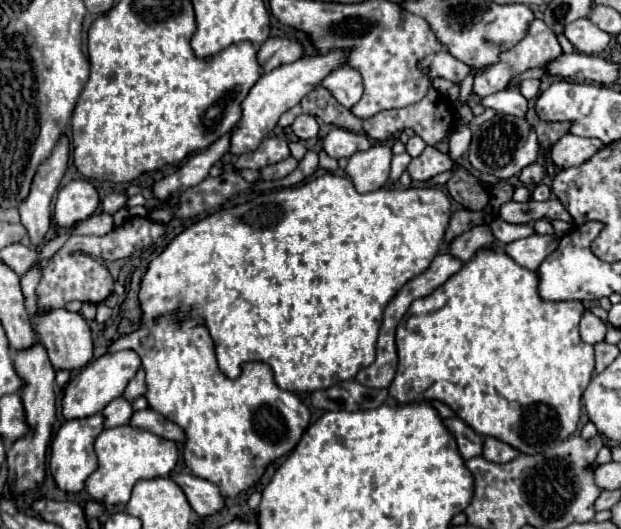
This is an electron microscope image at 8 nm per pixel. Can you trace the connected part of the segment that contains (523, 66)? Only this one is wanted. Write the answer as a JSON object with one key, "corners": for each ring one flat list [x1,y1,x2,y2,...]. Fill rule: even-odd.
{"corners":[[535,19,531,23,531,29,527,33,527,37,523,41,519,41,515,47,511,47,509,51,503,51,499,55,499,61,493,63,493,65,487,65,483,69,483,73,477,73,475,75,475,83,473,83,473,91,481,97,487,97,491,93,497,93,497,91,503,91,505,87,509,87,511,79,515,79,517,75,525,73,527,69,535,69,535,67,543,67,551,61,555,61,557,57,563,55,563,49,557,41,557,37,553,35,553,31,549,31,549,27,545,27,545,23,541,19]]}

